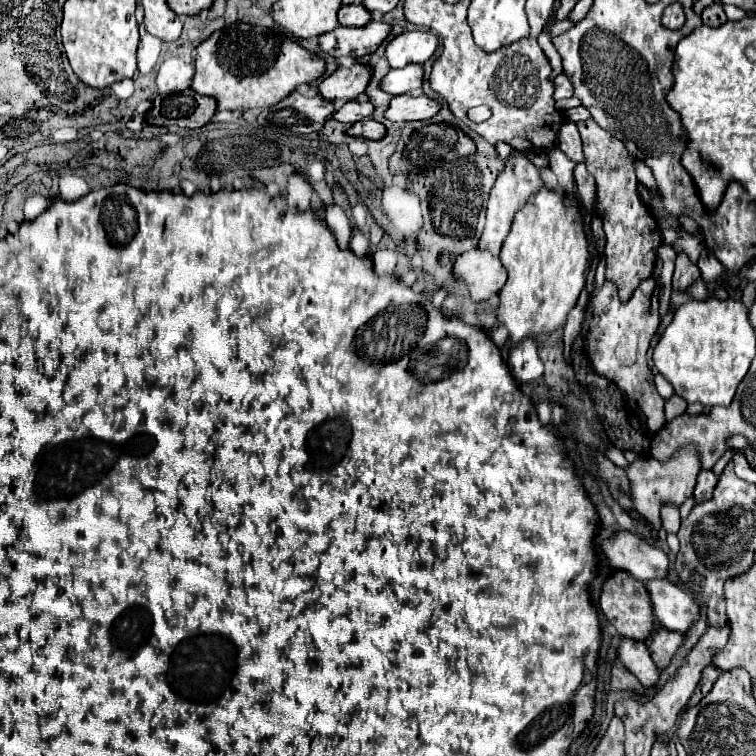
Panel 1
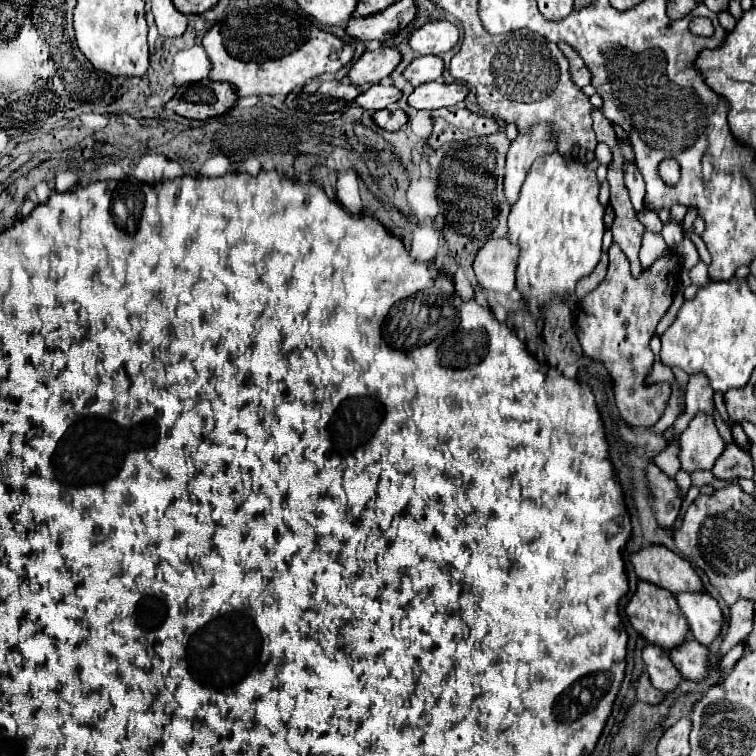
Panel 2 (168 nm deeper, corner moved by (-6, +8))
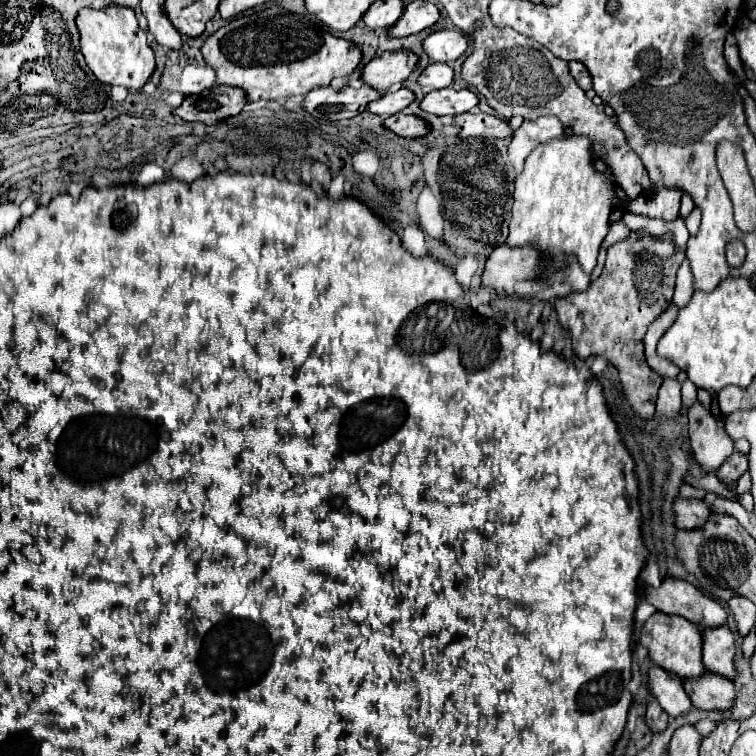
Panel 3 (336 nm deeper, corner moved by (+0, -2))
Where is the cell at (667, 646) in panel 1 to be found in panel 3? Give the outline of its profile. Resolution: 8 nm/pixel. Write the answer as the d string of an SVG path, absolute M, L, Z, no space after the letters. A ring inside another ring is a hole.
M712 672L698 680L684 680L684 690L698 710L728 712L736 700L734 684L726 678L714 676Z

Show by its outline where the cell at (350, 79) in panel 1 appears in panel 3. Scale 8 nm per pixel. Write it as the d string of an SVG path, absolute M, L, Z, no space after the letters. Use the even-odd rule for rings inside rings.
M406 50L384 52L382 56L370 60L364 66L362 80L380 92L386 92L392 84L404 82L410 76L410 72L416 68L416 64L418 64L418 56L414 52L406 52Z

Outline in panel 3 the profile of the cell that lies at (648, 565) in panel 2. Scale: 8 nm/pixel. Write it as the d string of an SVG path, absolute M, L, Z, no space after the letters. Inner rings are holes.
M666 578L660 588L648 588L646 600L664 614L682 616L700 628L720 628L728 614L720 602L704 596L696 586L684 580Z

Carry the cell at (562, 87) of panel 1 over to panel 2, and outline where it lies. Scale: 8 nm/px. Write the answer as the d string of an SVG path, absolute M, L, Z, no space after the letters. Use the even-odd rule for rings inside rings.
M558 44L558 46L564 50L564 54L566 54L568 60L570 60L570 76L572 76L572 82L574 82L578 88L584 88L584 86L590 82L590 74L588 74L588 70L586 70L584 62L578 58L578 54L576 54L568 44Z

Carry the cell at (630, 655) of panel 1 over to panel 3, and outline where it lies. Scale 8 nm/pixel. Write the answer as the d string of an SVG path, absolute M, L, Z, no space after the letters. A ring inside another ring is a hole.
M652 666L650 668L650 690L652 690L652 696L660 702L660 706L670 718L688 714L692 710L692 702L688 694L684 692L682 678L674 676L672 672Z

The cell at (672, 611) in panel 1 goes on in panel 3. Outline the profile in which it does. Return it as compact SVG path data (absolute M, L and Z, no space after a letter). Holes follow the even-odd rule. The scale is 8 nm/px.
M702 628L704 644L704 664L708 672L714 672L718 676L724 676L728 680L736 678L736 640L734 634L728 628L714 628L706 632Z

